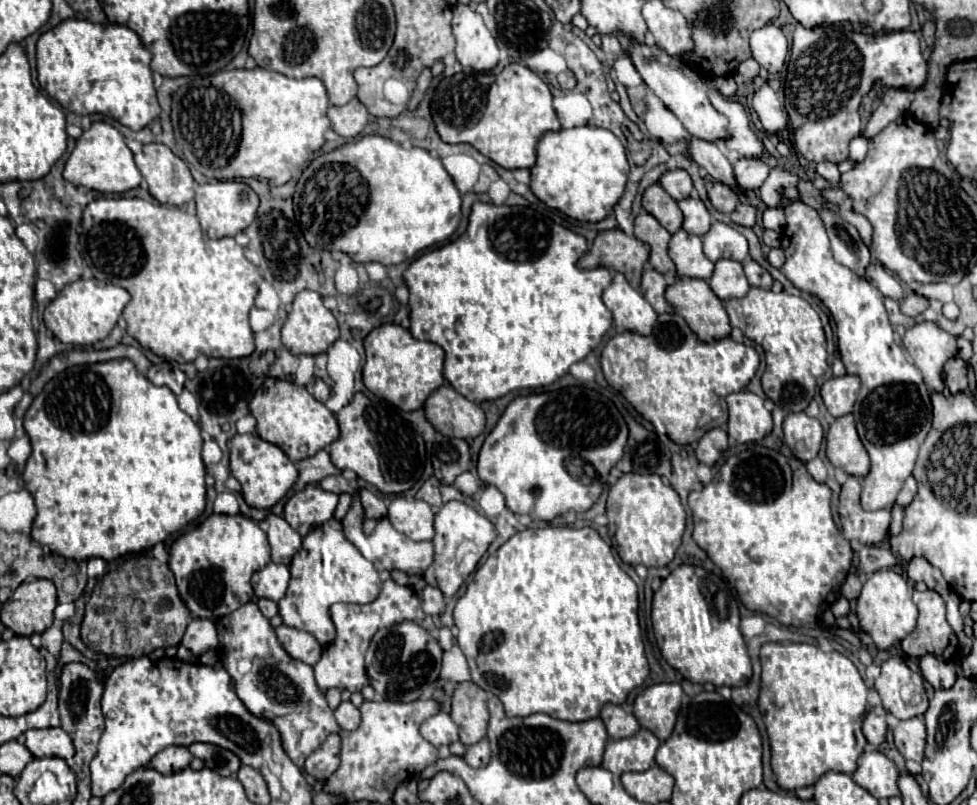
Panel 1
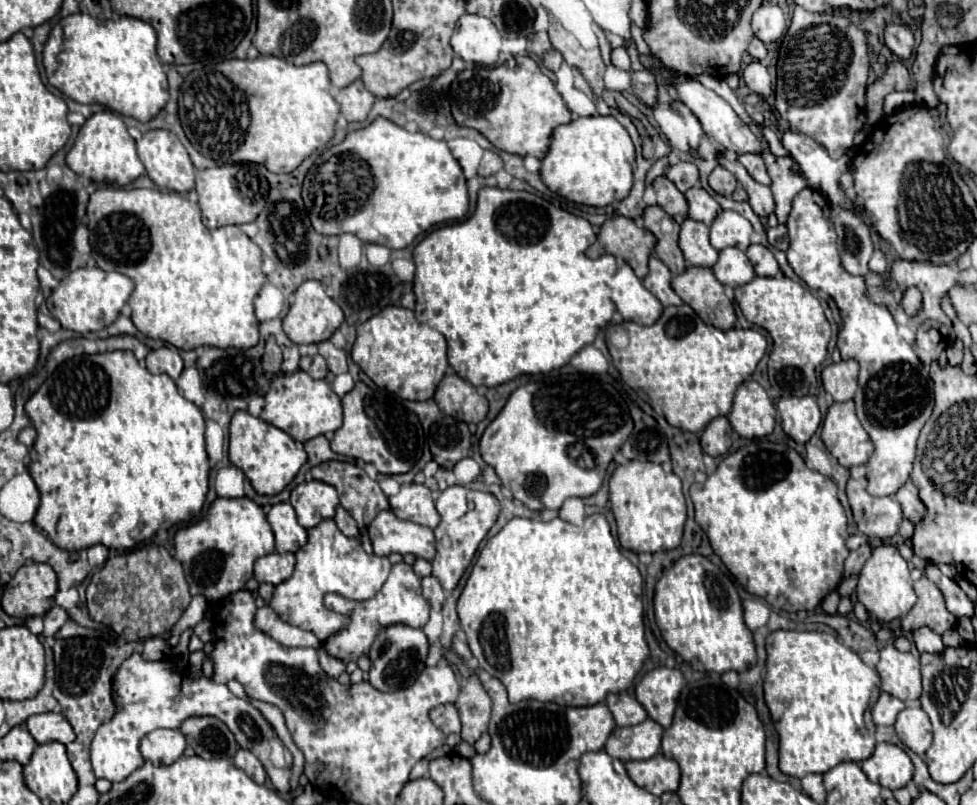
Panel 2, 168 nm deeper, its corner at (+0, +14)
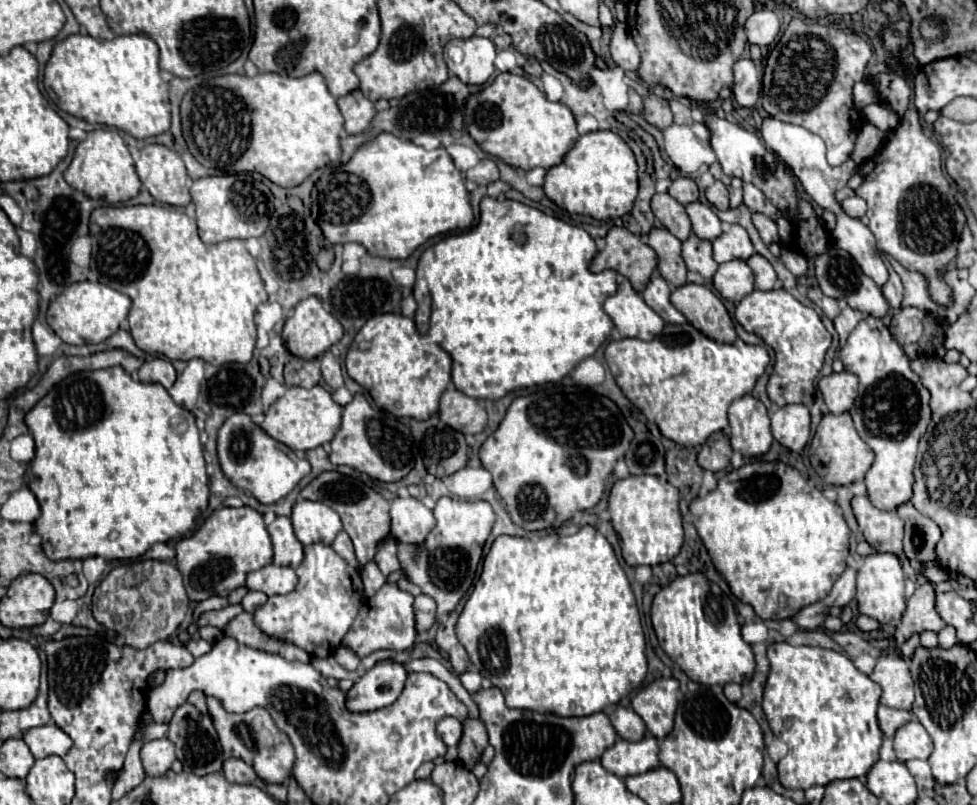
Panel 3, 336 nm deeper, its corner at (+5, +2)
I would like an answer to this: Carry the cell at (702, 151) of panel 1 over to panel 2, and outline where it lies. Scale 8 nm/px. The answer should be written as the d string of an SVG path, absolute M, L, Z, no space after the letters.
M719 151L719 153L717 153L717 163L723 165L727 171L731 171L731 173L737 177L737 181L743 185L743 189L745 189L747 195L749 195L749 205L753 207L753 211L755 211L759 217L767 217L769 213L773 213L775 201L773 201L773 195L771 195L771 189L769 189L769 187L759 185L759 183L747 173L747 169L745 169L737 159L731 161L725 151Z

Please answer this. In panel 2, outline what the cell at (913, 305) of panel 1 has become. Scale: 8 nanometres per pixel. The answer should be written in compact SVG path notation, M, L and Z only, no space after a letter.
M915 287L907 289L905 295L903 295L901 305L903 305L903 309L905 309L909 315L917 313L917 309L921 307L921 293L919 293L919 289L915 289Z

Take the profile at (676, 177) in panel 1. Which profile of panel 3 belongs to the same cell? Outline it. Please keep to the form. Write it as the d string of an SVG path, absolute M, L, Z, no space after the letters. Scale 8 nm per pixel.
M690 177L674 179L674 183L668 189L668 193L682 205L690 205L690 203L698 201L698 187L696 187L696 183Z

